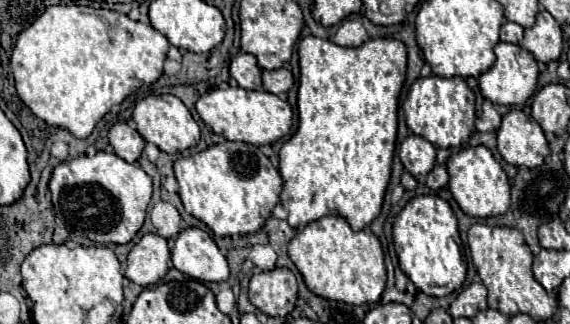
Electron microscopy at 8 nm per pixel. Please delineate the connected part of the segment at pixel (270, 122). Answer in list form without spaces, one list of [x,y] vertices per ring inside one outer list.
[[[241,87],[213,89],[199,97],[197,113],[205,125],[229,141],[243,141],[251,145],[269,145],[285,137],[293,125],[293,111],[287,101],[267,91],[247,91]]]

